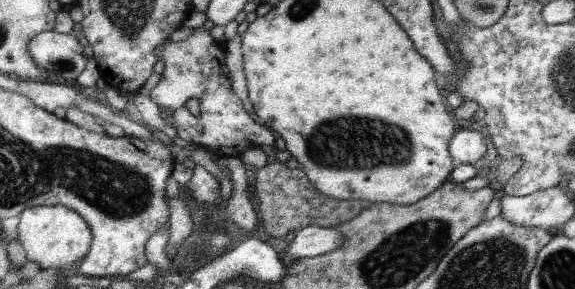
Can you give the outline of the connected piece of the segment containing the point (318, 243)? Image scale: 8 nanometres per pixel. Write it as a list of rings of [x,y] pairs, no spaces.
[[[306,226],[296,232],[292,243],[288,244],[285,252],[290,257],[314,257],[337,249],[341,236],[335,227]]]

